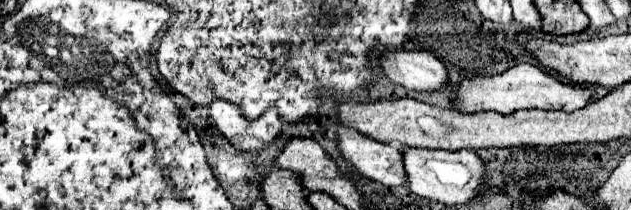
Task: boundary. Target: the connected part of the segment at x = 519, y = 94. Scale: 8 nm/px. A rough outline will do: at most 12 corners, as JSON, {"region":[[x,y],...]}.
{"region":[[532,64],[462,78],[460,112],[574,112],[592,92]]}

